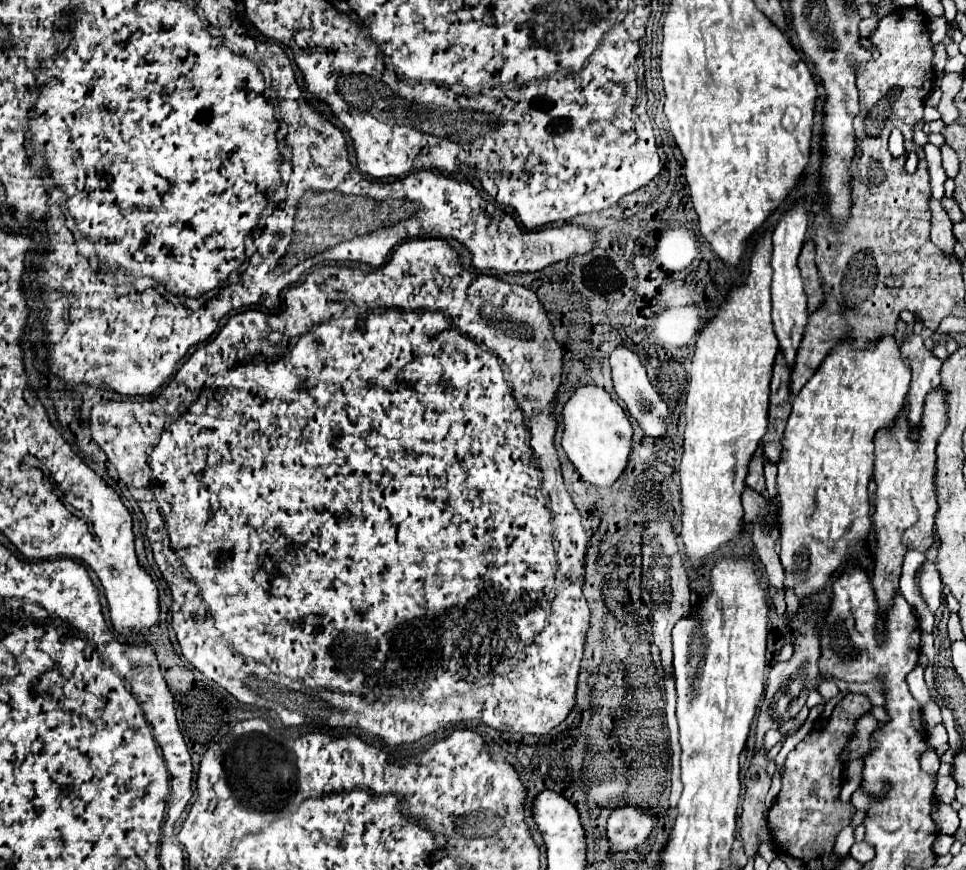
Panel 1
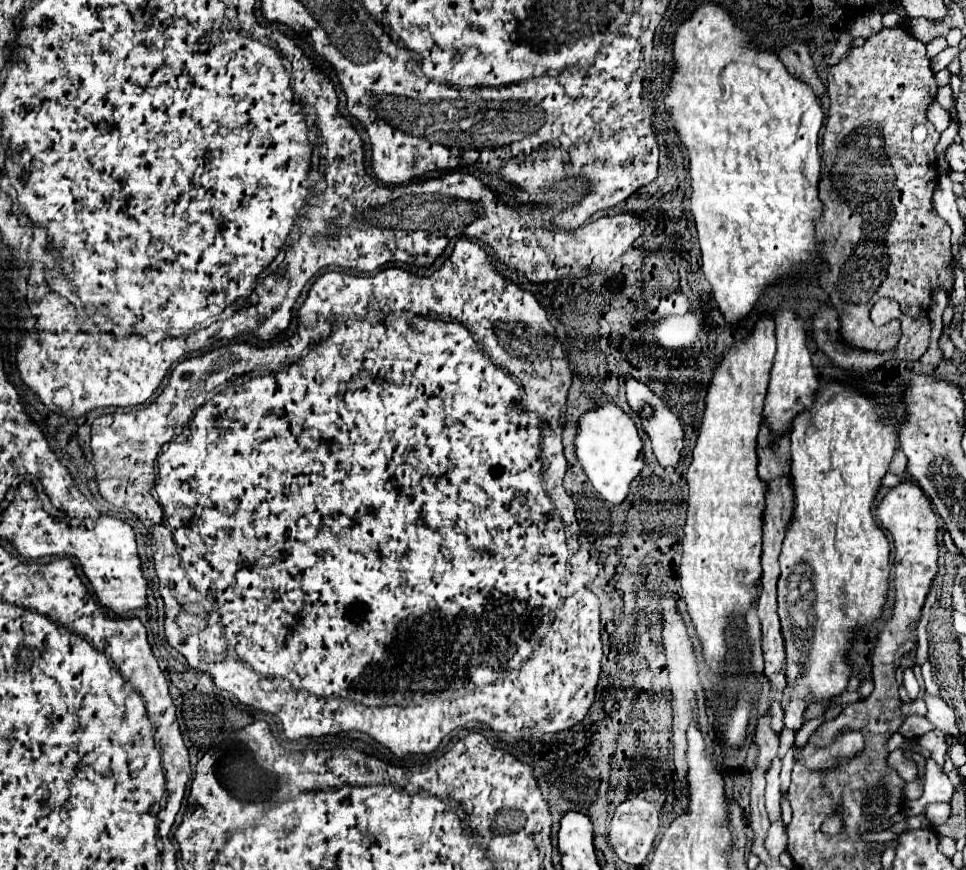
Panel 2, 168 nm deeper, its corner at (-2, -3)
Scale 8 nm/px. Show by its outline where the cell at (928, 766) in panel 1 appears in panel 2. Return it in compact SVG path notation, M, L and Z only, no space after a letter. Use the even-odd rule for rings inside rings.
M944 802L928 804L926 810L924 810L924 816L926 816L926 820L928 820L930 826L946 824L948 818L950 818L950 804L944 804Z

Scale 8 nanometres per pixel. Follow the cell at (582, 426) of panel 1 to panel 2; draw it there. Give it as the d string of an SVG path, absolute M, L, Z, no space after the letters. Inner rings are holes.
M604 402L592 410L586 410L578 418L576 438L574 438L576 458L588 480L596 488L598 494L604 496L610 504L620 504L628 496L630 482L644 468L642 440L638 436L638 428L632 418L612 402Z

